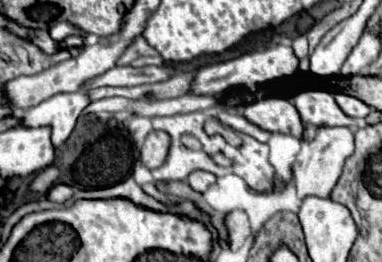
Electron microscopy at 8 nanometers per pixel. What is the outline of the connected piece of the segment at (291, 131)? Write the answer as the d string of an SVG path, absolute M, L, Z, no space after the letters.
M266 97L262 101L246 105L244 117L264 131L286 133L294 137L302 137L304 133L296 107L282 97Z

